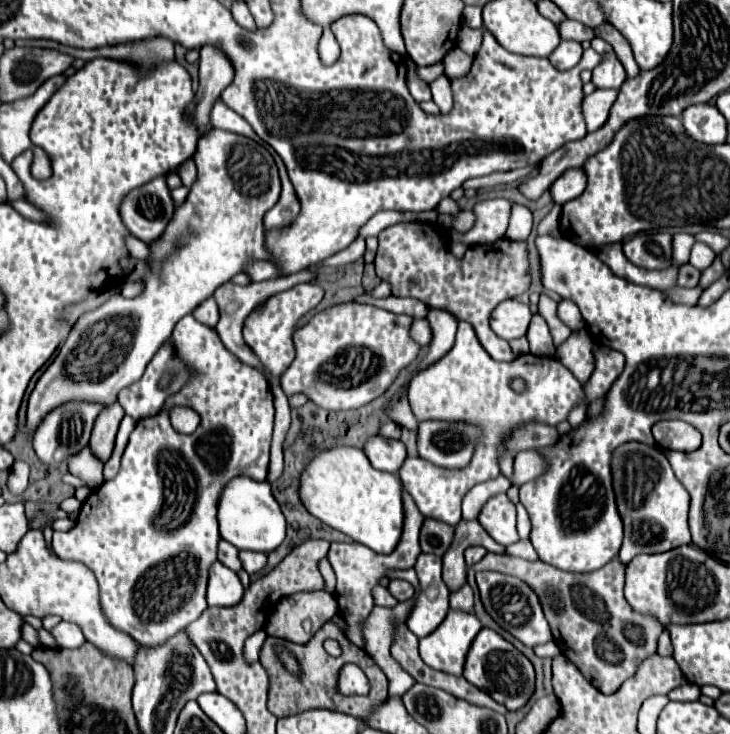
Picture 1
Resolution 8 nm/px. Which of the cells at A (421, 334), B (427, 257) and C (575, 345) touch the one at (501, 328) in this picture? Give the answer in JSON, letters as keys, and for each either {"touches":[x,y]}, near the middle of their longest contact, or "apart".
{"A":"apart","B":{"touches":[490,317]},"C":"apart"}

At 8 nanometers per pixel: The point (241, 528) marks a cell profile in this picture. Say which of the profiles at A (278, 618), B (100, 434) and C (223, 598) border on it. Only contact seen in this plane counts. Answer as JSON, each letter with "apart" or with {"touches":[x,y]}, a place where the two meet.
{"A":"apart","B":"apart","C":"apart"}

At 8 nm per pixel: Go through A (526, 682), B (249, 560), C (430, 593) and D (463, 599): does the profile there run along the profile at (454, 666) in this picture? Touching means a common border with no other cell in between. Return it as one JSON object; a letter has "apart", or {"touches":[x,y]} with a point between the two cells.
{"A":{"touches":[468,651]},"B":"apart","C":{"touches":[437,626]},"D":{"touches":[460,609]}}

